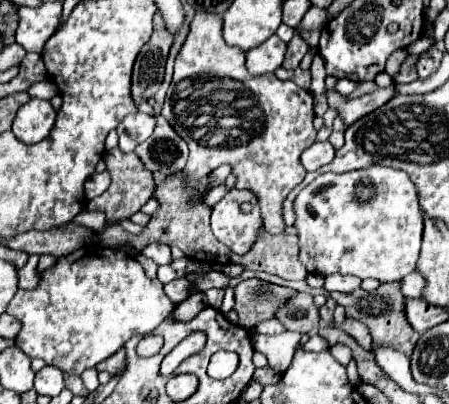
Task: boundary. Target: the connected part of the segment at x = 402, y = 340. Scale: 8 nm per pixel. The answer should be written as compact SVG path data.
M400 282L394 284L382 284L378 290L374 292L366 292L366 290L354 290L350 294L342 294L342 292L330 292L330 296L336 300L336 304L346 308L346 316L356 318L360 322L364 322L374 338L374 344L386 344L406 356L412 354L420 334L414 332L410 328L410 324L406 324L406 316L404 316L404 296L400 292Z

